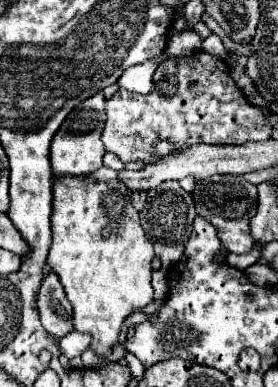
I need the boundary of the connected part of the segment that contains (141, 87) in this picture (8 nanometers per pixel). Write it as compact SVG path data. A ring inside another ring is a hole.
M152 58L148 62L138 64L136 68L126 68L124 74L118 78L118 88L134 90L140 94L148 94L152 90L152 74L162 58Z

